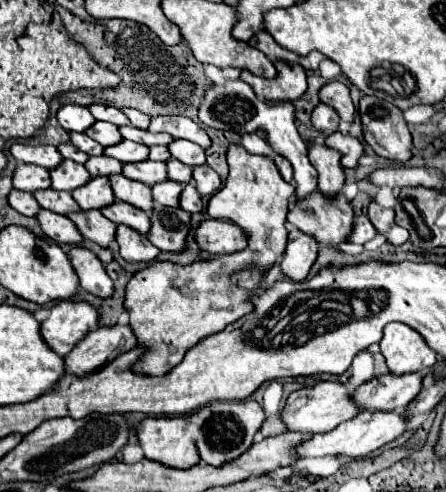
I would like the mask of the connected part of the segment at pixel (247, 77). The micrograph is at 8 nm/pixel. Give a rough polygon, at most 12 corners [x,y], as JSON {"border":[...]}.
{"border":[[275,61],[277,77],[241,71],[267,101],[293,101],[307,91],[305,69]]}

